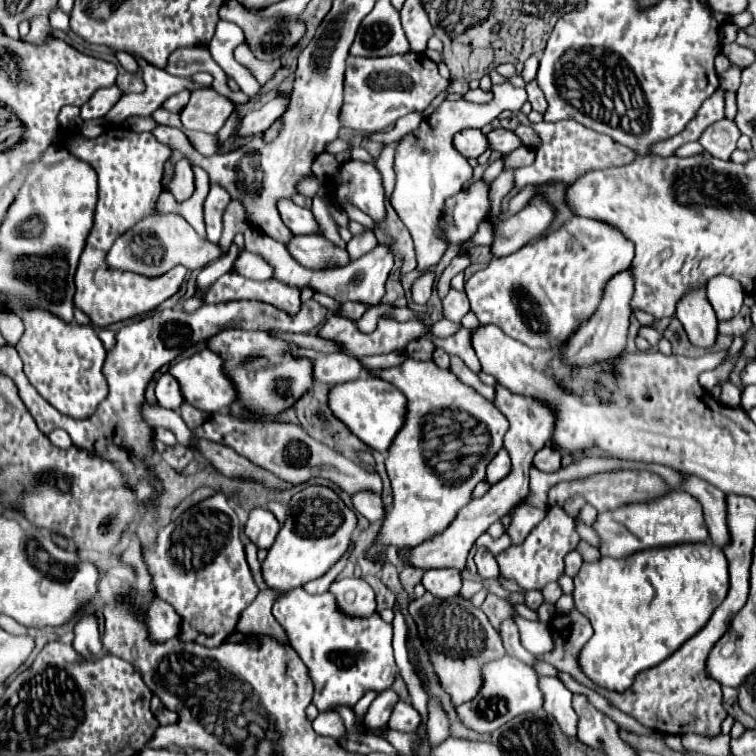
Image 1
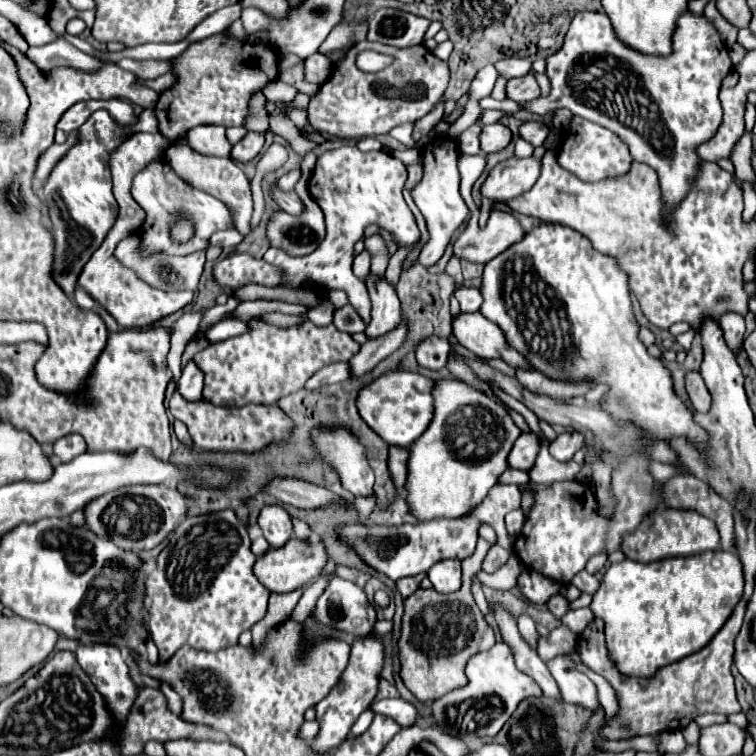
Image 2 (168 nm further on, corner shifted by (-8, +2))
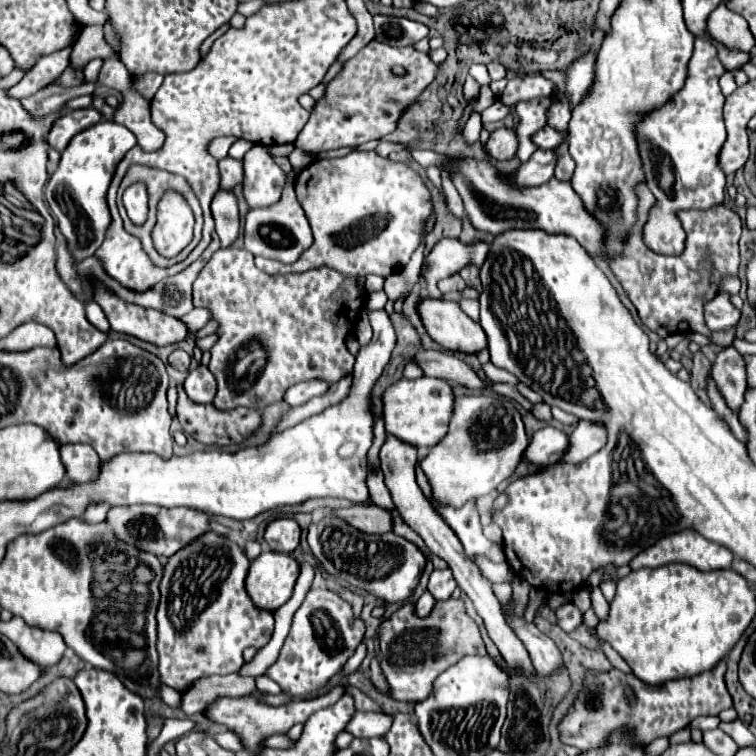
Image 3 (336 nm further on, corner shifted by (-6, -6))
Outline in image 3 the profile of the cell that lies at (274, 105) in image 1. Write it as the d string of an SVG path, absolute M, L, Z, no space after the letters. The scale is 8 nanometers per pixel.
M224 157L218 161L220 167L220 189L232 189L234 185L242 183L244 179L244 167L242 167L242 159L234 159L234 157Z

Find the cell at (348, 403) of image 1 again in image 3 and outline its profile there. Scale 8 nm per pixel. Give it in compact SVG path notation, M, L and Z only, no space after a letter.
M420 377L414 381L400 379L394 385L390 385L382 395L382 419L386 433L414 447L436 445L446 435L452 403L454 403L454 393L450 385L442 379L434 377Z

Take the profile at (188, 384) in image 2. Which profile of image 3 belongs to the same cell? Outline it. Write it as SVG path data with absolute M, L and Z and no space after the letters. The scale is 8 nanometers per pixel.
M198 365L188 373L184 381L184 389L194 403L210 403L214 399L214 389L216 389L214 375L208 371L208 367Z

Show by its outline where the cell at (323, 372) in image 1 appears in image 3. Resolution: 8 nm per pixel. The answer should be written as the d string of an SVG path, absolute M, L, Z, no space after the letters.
M318 379L298 383L298 385L294 385L294 387L290 387L290 389L286 391L286 403L288 403L290 407L304 405L304 403L310 401L312 397L318 397L318 395L326 393L328 387L330 387L328 381L318 381Z

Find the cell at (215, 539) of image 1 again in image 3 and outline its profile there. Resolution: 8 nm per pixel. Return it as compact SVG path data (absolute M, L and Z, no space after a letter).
M206 531L178 553L174 553L164 565L164 575L160 581L160 605L158 605L158 671L160 681L184 691L194 679L202 675L228 675L244 665L242 651L246 647L262 649L274 631L274 617L268 609L260 609L246 591L246 577L250 569L250 559L244 549L230 537L222 537L214 531Z

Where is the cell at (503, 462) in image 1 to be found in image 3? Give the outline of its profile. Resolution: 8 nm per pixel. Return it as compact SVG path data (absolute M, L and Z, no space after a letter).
M544 427L534 433L522 459L544 467L544 465L556 463L562 457L562 453L566 451L566 445L568 445L568 435L564 435L562 431L558 431L554 427Z

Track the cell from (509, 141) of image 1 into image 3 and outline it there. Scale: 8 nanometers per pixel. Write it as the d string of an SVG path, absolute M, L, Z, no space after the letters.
M544 127L544 129L540 129L538 133L534 133L532 135L532 143L538 147L538 149L554 149L554 147L558 147L562 141L566 139L566 133L558 133L556 129L552 129L552 127Z

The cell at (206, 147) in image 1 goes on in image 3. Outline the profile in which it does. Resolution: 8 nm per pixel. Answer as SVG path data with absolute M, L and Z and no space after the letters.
M238 139L238 141L230 147L230 153L228 153L228 155L230 155L230 157L234 155L234 157L242 159L242 155L248 153L252 147L254 147L254 143L250 143L250 141L246 141L246 139Z

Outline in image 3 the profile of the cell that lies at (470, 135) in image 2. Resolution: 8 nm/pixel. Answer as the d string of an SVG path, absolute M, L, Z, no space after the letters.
M474 113L468 119L466 127L464 127L464 139L466 139L466 143L470 143L470 145L480 143L480 131L482 131L482 119L480 119L480 115Z

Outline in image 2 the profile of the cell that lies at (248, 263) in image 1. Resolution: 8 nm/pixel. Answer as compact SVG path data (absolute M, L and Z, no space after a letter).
M344 145L340 149L326 151L318 157L312 177L308 181L310 197L320 205L326 215L328 233L324 241L304 257L290 257L282 249L270 247L264 253L264 261L280 267L294 281L312 281L322 285L324 289L342 289L348 295L350 305L356 313L370 321L370 297L366 287L352 275L352 259L354 259L354 243L364 235L368 225L378 225L384 231L390 231L400 247L410 247L418 241L420 233L410 213L402 189L406 183L406 167L400 159L392 157L386 151L368 151L362 153L356 145Z

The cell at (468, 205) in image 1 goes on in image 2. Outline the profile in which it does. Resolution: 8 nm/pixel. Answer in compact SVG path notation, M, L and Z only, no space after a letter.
M512 157L508 161L498 163L492 169L492 173L482 185L482 195L502 203L518 197L520 193L526 193L536 183L538 177L540 177L538 157L526 157L526 159Z

